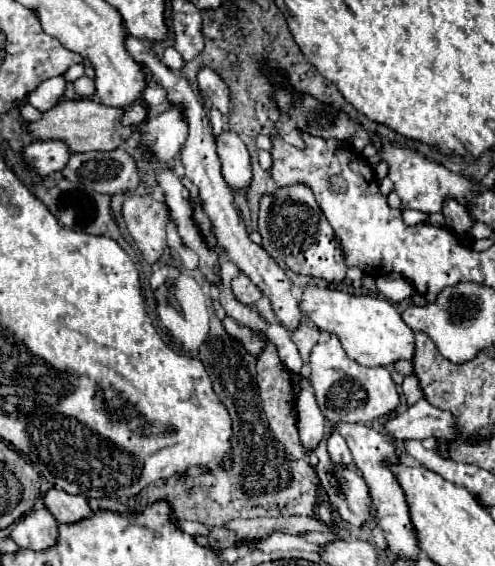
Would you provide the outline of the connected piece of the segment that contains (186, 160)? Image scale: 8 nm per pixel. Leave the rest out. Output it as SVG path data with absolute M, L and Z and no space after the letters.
M127 34L127 40L125 40L125 46L127 46L127 52L129 56L141 64L145 68L145 72L155 80L159 82L159 86L165 88L167 92L167 100L171 102L171 106L179 108L187 126L189 126L189 134L187 134L187 140L185 144L181 146L181 164L185 166L185 174L187 178L195 184L197 192L199 192L199 198L203 202L203 208L207 212L207 216L211 218L213 222L213 234L219 242L219 246L225 250L227 258L237 264L237 268L249 276L257 288L271 300L273 304L273 312L277 316L277 320L293 330L299 322L301 322L301 314L299 314L299 304L297 304L297 298L295 294L291 292L291 284L289 284L289 278L285 274L285 270L257 244L253 244L249 240L249 234L245 230L245 224L239 216L239 210L235 208L235 202L233 202L233 190L229 188L229 184L225 182L225 178L221 176L221 164L219 164L219 156L215 152L215 136L211 134L211 128L209 128L209 118L207 118L207 112L205 112L205 106L201 102L201 98L191 90L189 82L181 76L177 76L173 70L169 70L159 58L157 54L151 50L151 46L145 42L141 42L139 38L135 36L129 36Z

